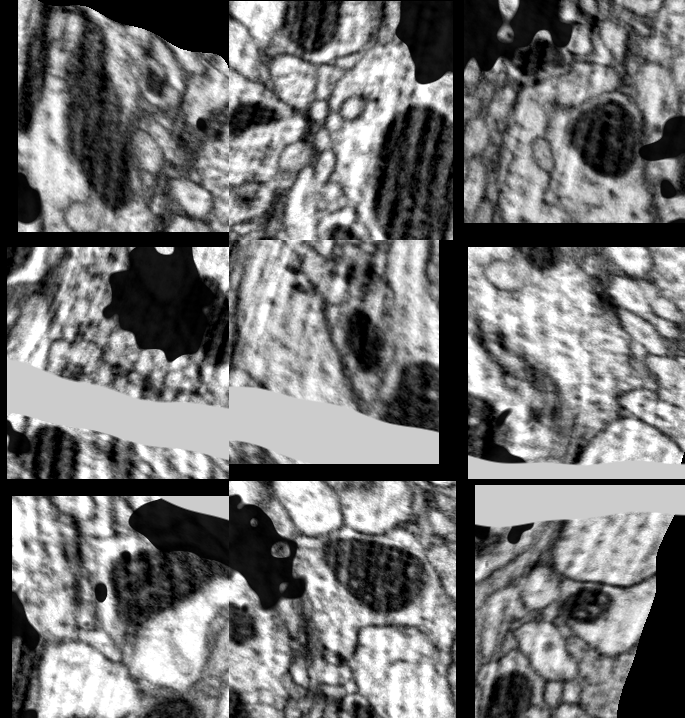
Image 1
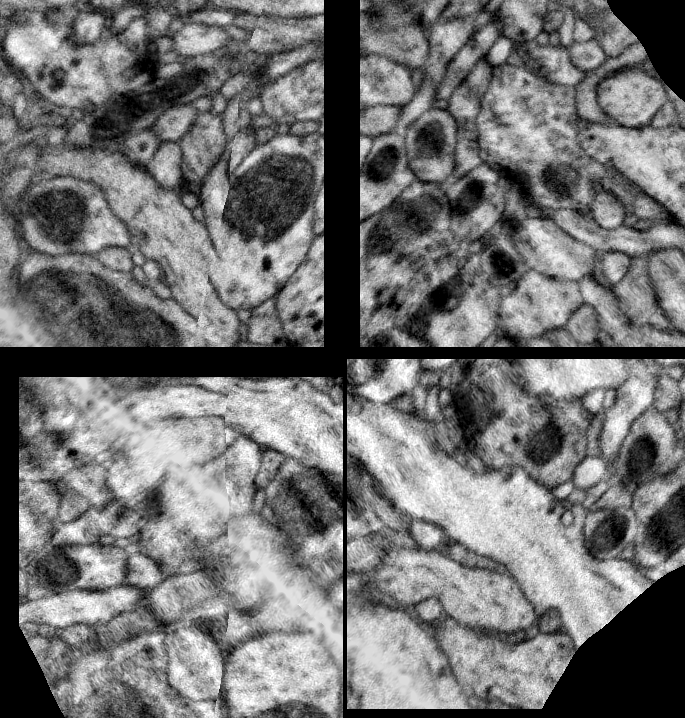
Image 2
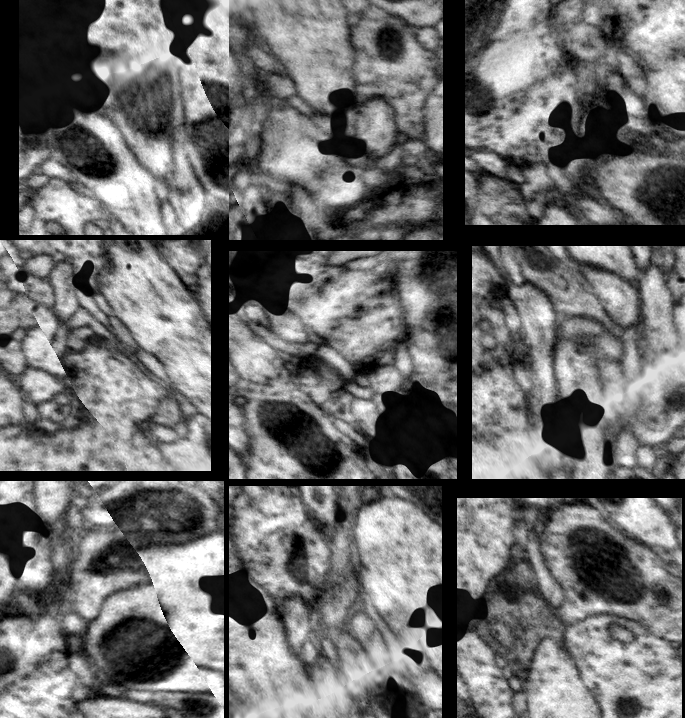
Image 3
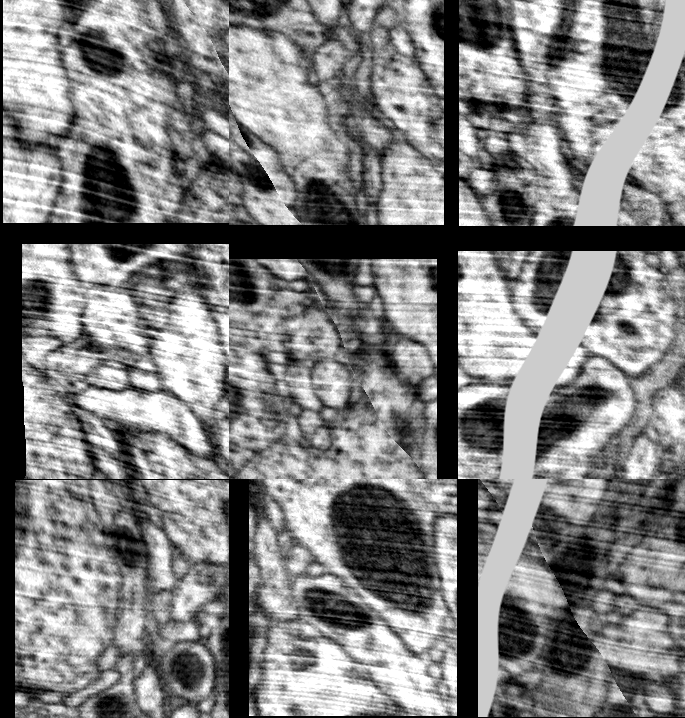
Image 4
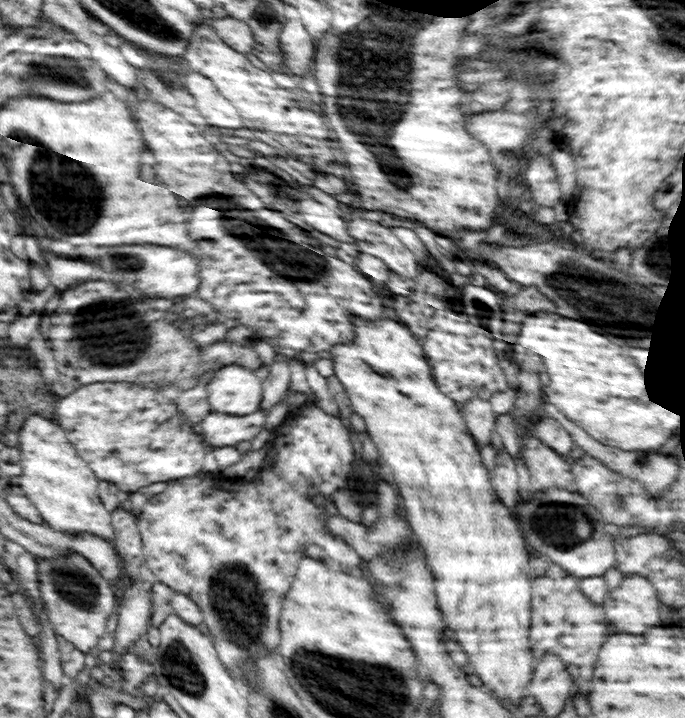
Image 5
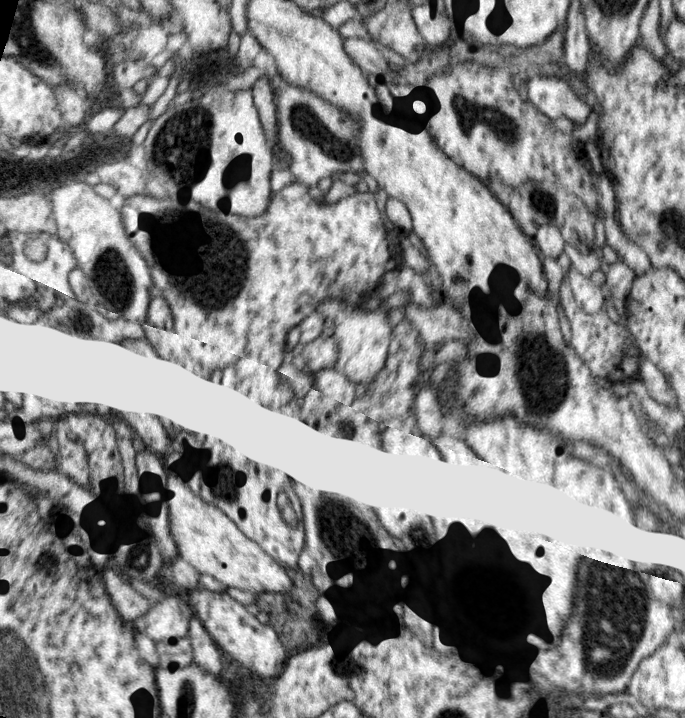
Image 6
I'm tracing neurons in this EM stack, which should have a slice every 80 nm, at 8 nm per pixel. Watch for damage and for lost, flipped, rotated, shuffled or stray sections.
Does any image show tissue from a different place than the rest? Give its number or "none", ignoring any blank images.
2

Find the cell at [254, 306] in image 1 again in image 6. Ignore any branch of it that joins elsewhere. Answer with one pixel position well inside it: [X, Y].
[477, 244]

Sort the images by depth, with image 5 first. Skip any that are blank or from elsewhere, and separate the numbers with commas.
5, 3, 6, 4, 1

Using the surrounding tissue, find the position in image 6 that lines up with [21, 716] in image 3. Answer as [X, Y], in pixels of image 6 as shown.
[402, 690]

